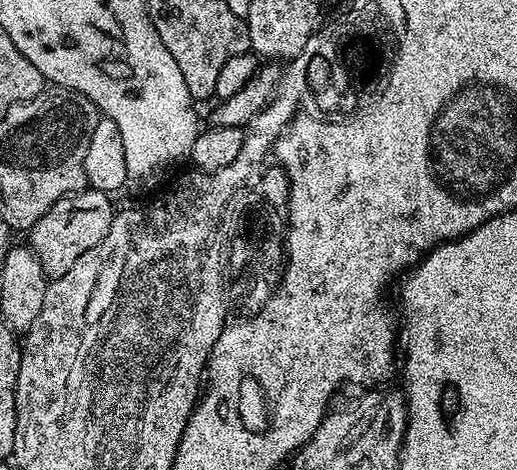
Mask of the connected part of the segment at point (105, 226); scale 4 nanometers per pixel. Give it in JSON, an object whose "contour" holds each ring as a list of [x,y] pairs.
{"contour":[[[84,189],[66,195],[57,205],[53,205],[32,225],[29,232],[29,246],[41,261],[41,269],[46,273],[48,280],[59,279],[69,269],[73,269],[73,261],[81,257],[81,253],[89,253],[97,241],[109,233],[109,225],[113,225],[117,214],[117,207],[111,204],[112,196],[106,191]]]}

